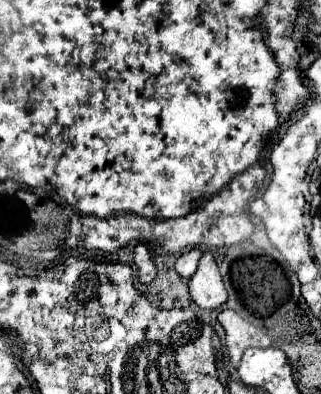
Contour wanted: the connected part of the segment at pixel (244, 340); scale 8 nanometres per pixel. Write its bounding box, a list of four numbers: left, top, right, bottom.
[218,308,272,366]

